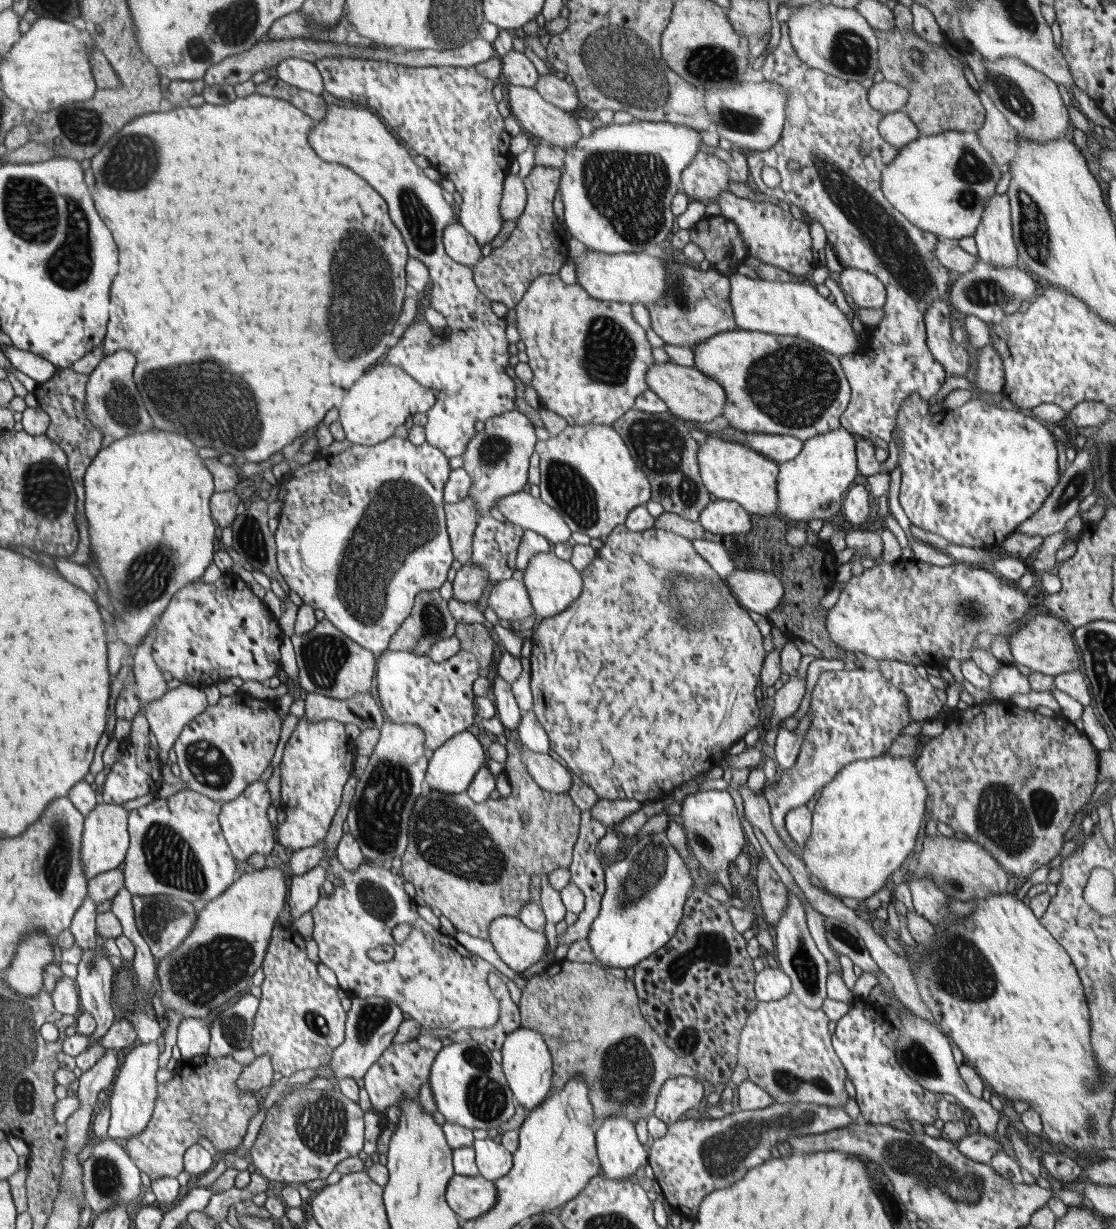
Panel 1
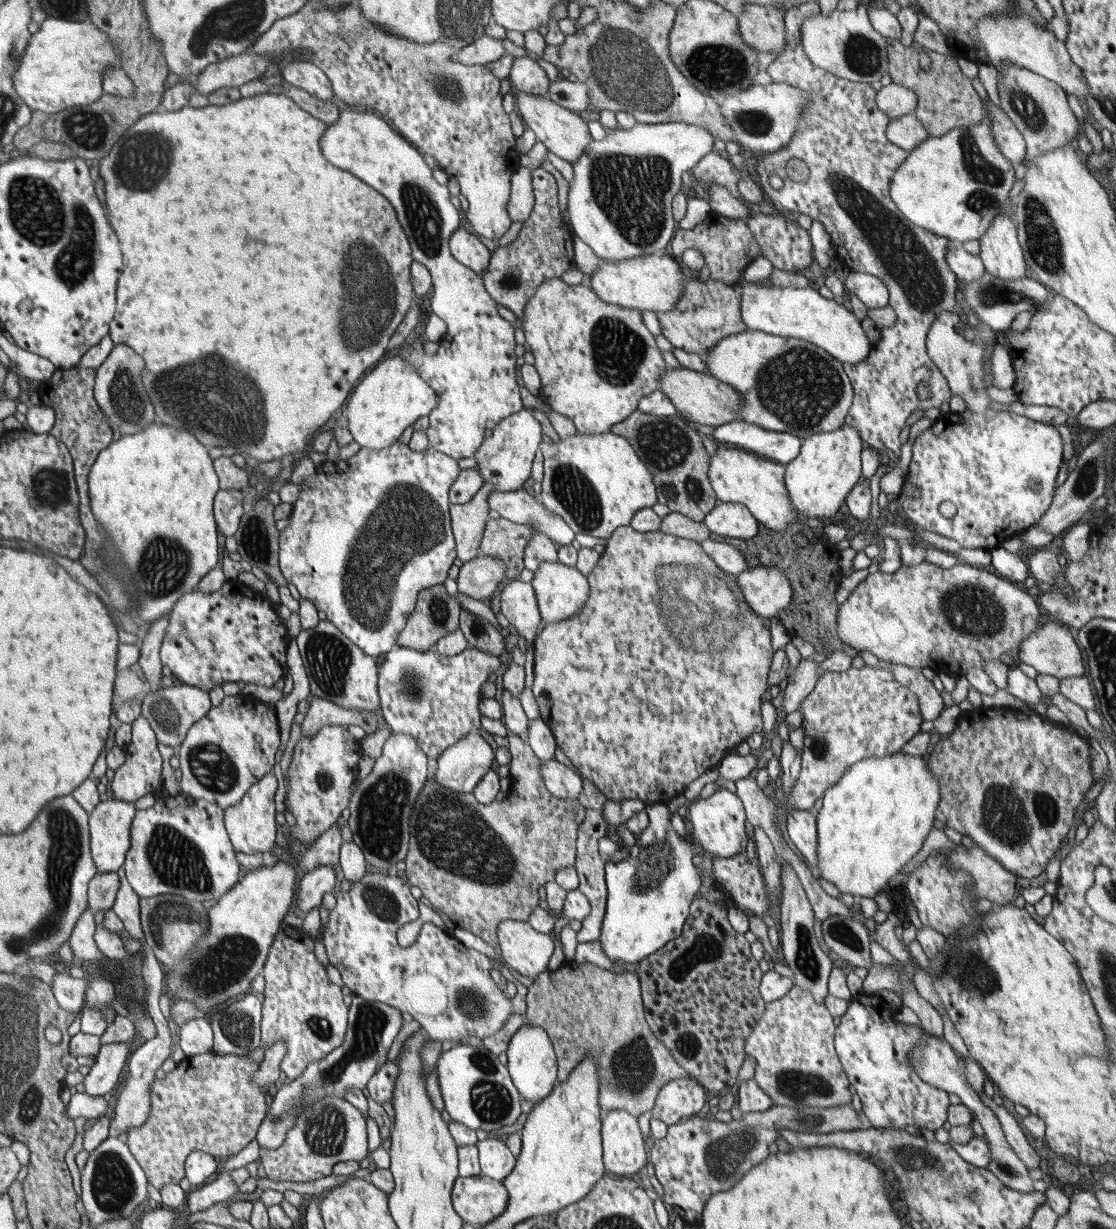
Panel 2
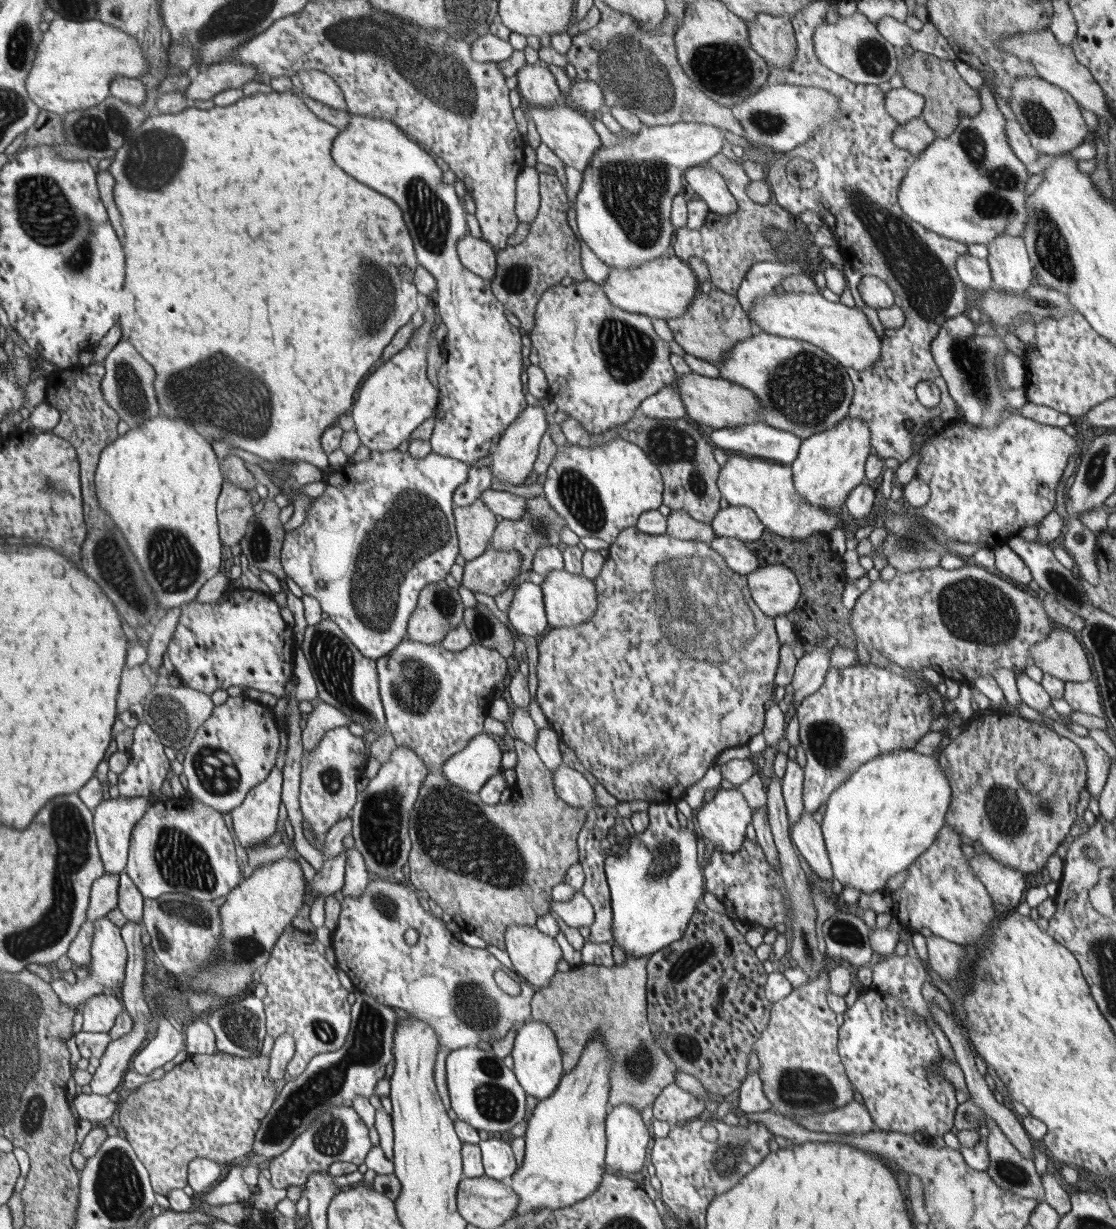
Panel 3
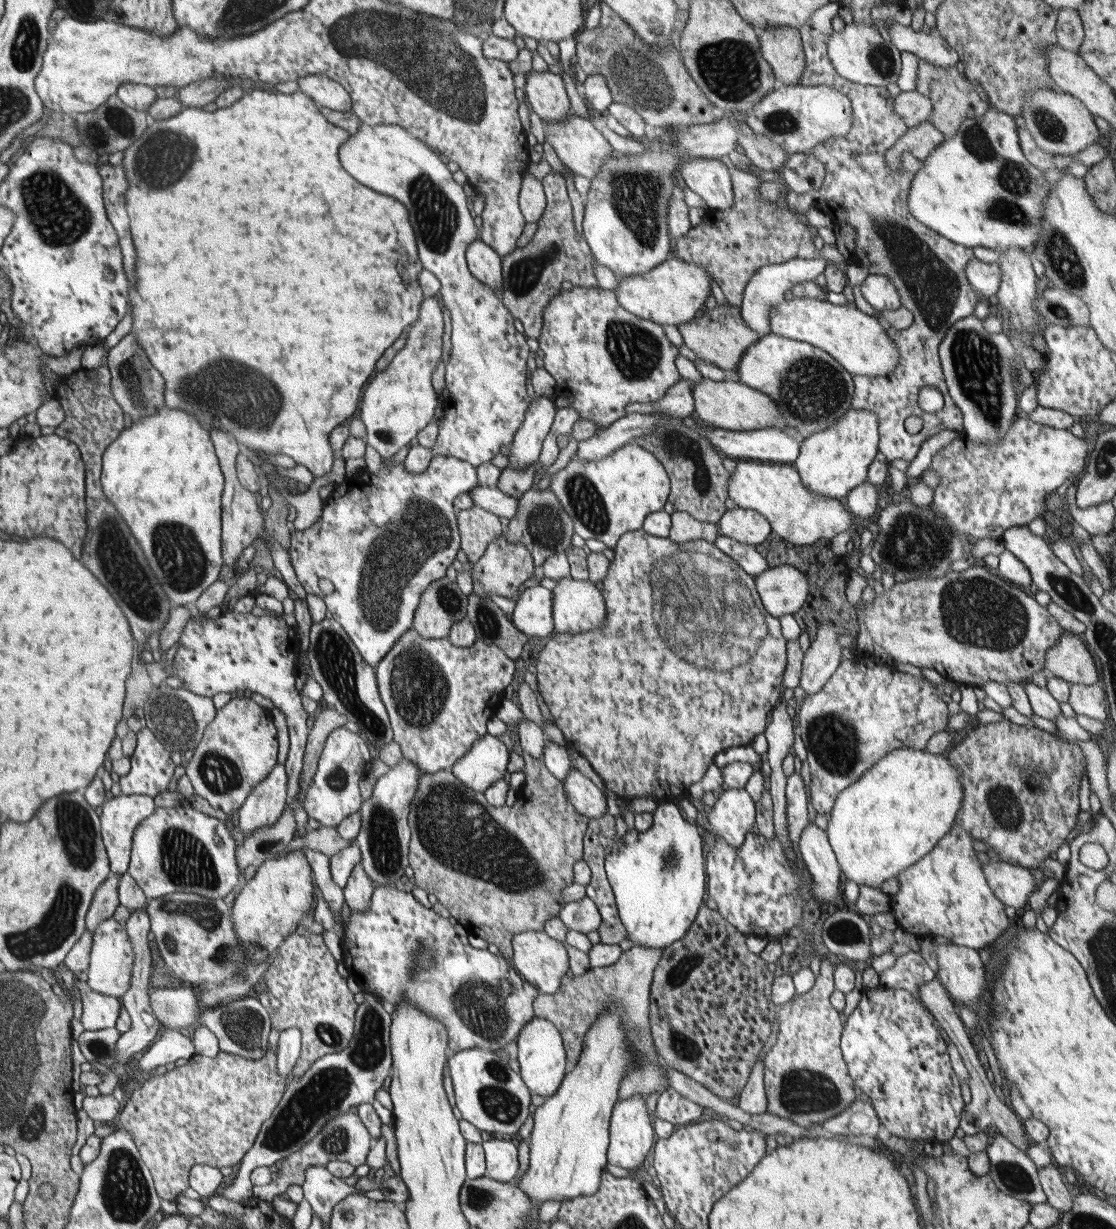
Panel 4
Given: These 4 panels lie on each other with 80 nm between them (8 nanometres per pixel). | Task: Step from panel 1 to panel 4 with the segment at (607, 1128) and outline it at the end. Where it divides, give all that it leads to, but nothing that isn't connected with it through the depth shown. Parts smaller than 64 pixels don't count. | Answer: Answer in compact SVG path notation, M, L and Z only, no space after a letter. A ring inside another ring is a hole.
M634 1095L626 1100L617 1101L610 1119L607 1162L634 1171L646 1163L645 1156L650 1152L650 1148L654 1146L653 1119L652 1116L648 1115L646 1098L642 1095Z

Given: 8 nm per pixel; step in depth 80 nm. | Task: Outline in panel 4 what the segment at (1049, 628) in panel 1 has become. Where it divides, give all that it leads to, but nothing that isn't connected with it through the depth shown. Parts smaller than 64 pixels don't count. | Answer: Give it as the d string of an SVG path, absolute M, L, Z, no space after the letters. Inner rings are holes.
M1063 634L1046 653L1046 671L1071 684L1090 686L1098 682L1098 670L1081 637Z

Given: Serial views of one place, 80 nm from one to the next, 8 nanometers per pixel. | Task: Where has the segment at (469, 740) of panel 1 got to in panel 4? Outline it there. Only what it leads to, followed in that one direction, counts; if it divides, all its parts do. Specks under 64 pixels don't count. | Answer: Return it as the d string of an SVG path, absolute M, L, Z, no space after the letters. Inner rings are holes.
M489 732L476 740L468 754L450 768L450 771L468 788L484 792L492 783L508 778L506 766L510 755L511 751L504 742Z

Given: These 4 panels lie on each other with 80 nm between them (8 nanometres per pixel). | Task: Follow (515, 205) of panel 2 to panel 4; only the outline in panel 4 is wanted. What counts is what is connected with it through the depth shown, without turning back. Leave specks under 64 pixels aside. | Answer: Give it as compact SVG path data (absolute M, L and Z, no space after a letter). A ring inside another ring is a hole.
M529 172L523 175L519 192L519 207L527 223L536 223L544 214L547 198L543 184Z

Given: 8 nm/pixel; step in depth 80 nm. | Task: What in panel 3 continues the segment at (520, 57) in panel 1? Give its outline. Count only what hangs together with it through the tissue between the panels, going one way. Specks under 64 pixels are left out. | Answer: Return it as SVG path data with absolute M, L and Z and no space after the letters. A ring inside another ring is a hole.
M527 63L516 74L518 91L524 103L531 106L554 106L559 102L561 89L558 87L556 77L550 69L538 63Z

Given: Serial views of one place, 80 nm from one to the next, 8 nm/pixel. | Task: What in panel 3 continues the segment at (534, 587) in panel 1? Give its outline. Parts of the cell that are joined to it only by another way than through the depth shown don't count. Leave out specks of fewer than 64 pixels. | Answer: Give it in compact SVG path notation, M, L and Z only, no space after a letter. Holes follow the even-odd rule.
M563 569L550 571L540 586L549 626L576 626L595 615L597 592L593 580Z

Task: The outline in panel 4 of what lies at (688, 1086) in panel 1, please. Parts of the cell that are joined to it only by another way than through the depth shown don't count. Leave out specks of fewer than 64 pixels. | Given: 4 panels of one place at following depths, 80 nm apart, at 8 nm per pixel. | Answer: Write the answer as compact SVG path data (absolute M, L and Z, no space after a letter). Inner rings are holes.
M672 1087L664 1088L658 1098L654 1118L675 1126L696 1122L703 1116L704 1107L682 1096Z

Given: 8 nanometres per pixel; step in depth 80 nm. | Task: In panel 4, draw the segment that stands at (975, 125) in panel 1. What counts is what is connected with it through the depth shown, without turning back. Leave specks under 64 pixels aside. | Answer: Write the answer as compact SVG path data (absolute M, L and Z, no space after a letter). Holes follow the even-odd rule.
M919 58L916 91L932 101L930 122L943 132L945 140L950 140L967 118L978 118L989 109L989 104L980 98L972 82L964 74L961 75L955 66L942 68Z

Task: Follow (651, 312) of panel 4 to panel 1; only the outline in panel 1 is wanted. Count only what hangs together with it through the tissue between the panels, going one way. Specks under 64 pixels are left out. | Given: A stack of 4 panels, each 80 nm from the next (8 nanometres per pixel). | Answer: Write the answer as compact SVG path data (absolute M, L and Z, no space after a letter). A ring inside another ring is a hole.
M587 250L583 256L573 258L580 288L591 298L623 304L656 305L667 286L667 270L660 257L645 253L604 254Z

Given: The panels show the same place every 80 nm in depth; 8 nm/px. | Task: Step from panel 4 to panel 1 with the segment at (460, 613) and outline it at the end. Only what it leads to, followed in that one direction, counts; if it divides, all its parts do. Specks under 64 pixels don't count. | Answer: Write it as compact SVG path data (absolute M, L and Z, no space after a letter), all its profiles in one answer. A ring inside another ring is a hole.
M439 589L419 592L418 598L415 599L414 610L404 620L403 626L396 631L387 650L413 652L418 656L424 656L431 650L435 642L454 635L457 623L458 621L452 616L448 601L442 598Z

